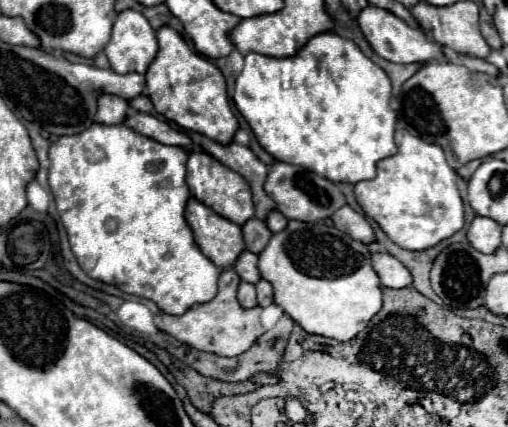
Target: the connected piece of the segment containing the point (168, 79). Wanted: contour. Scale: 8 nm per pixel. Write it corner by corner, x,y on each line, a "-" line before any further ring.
169,26
157,30
157,40
157,58
151,62
145,74
147,94
155,110
163,114
167,120
179,124
181,128
199,132
219,144
229,144
239,128
239,122
231,112
225,78
221,70
209,60
205,60
201,54
193,52
183,40
183,36

